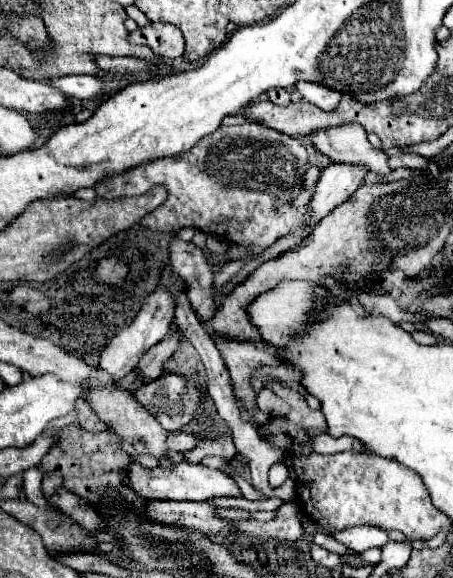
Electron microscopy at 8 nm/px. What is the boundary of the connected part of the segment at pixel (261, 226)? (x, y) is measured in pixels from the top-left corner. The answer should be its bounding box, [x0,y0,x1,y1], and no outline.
[95,122,309,248]

